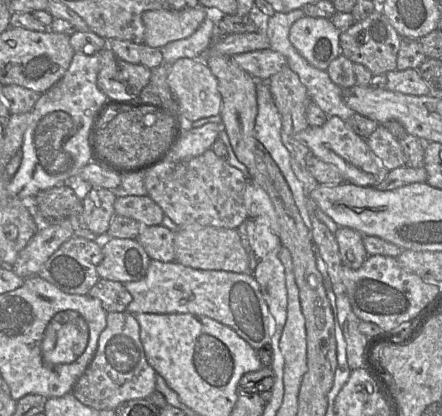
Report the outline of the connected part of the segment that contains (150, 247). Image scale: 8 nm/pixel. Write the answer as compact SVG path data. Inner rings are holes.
M160 224L142 227L136 239L151 260L172 262L175 261L174 235L175 232Z

